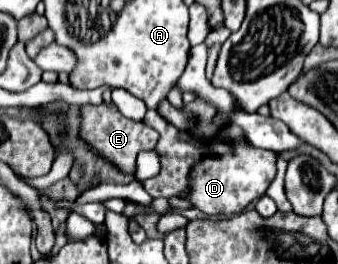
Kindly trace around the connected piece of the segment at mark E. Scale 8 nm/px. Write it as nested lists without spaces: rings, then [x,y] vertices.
[[[101,104],[101,106],[83,106],[81,108],[81,136],[85,142],[89,142],[93,148],[97,148],[97,152],[101,156],[105,156],[107,160],[111,160],[113,164],[117,164],[125,174],[133,174],[135,172],[135,158],[141,150],[153,150],[157,144],[159,134],[145,126],[143,122],[135,122],[129,120],[125,116],[121,116],[121,112],[117,110],[115,104]]]

